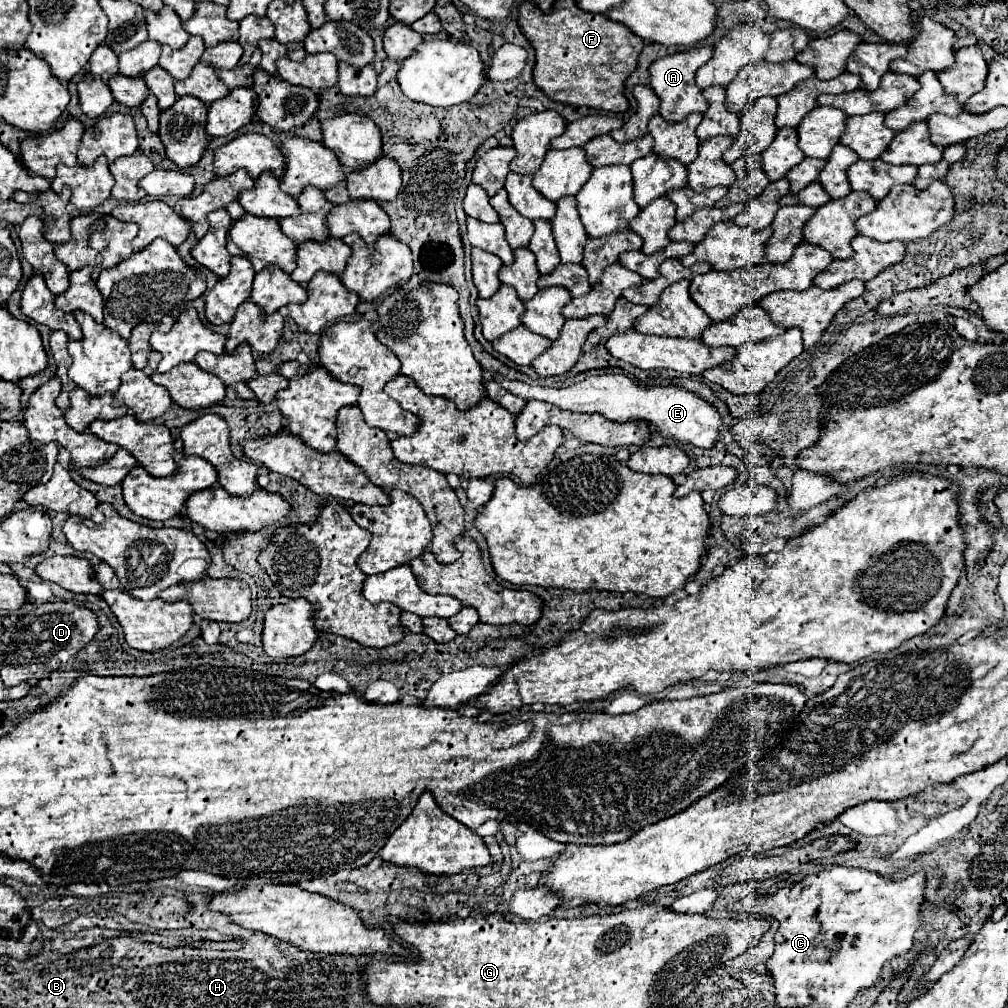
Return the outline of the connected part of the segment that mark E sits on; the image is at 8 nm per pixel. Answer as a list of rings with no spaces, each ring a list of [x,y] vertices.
[[[500,375],[494,377],[506,391],[512,395],[518,395],[522,399],[538,399],[548,401],[560,409],[570,409],[576,413],[602,413],[610,421],[636,421],[644,419],[650,425],[654,425],[664,437],[670,437],[674,441],[692,443],[696,447],[708,449],[718,443],[720,435],[720,415],[718,411],[706,403],[704,399],[696,397],[694,393],[688,393],[680,387],[646,387],[640,383],[634,383],[626,375],[602,375],[602,377],[586,377],[584,381],[570,385],[566,389],[552,389],[552,387],[532,387],[522,381],[508,381]]]

